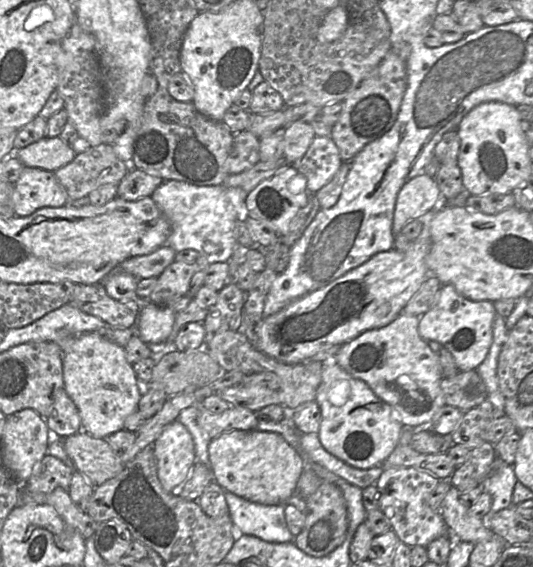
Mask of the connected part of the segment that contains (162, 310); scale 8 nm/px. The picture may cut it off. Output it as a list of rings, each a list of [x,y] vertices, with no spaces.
[[[146,301],[139,313],[137,335],[148,343],[166,343],[170,337],[176,314],[171,307]]]

